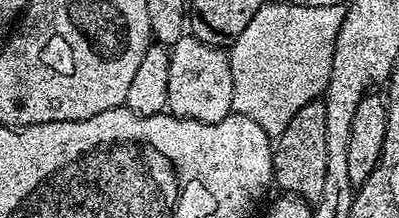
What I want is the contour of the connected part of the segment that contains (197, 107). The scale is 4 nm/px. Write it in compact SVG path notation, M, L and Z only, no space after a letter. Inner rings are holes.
M183 35L170 49L167 99L169 112L186 119L215 123L233 112L229 54L191 35Z

